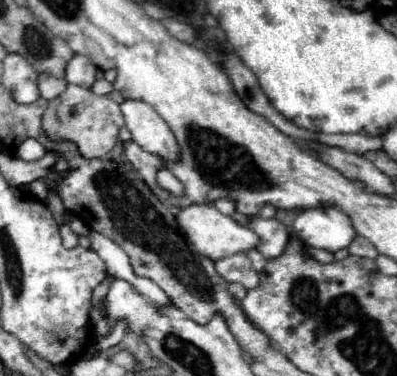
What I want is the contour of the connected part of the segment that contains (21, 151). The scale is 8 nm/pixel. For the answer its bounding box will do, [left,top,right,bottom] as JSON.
[17,139,45,161]

